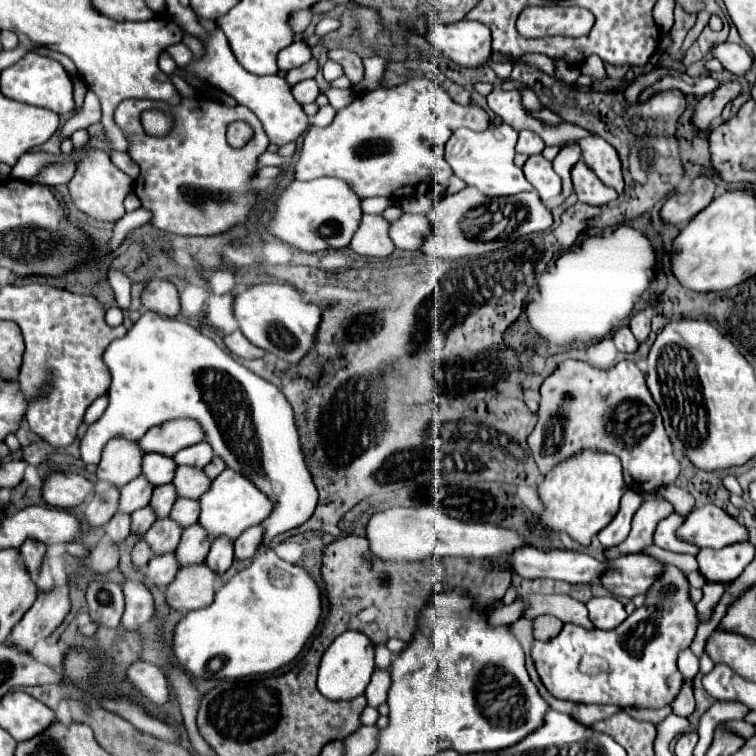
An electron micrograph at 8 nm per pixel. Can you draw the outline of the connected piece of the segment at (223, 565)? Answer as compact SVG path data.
M217 537L211 543L211 551L209 551L205 563L213 571L223 575L231 567L231 563L233 563L233 541L229 541L227 537Z

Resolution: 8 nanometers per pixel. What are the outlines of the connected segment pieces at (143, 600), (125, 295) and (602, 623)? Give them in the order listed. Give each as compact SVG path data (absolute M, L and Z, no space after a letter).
M129 535L121 543L121 561L119 569L125 577L123 581L123 593L125 593L125 613L121 619L121 625L129 631L139 629L143 623L147 623L155 615L153 595L149 587L143 581L143 571L137 569L131 563L131 551L133 546L142 539L141 535Z
M109 271L109 285L115 291L117 305L123 311L127 311L129 305L131 305L131 281L123 273L119 273L119 271Z
M591 597L587 601L587 609L597 629L613 629L627 619L623 603L615 597Z

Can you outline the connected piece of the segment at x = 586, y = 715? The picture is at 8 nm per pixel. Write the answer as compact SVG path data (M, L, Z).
M549 691L545 695L545 699L551 703L553 709L569 713L571 717L575 717L577 721L585 723L585 725L593 725L601 719L611 717L613 713L619 711L617 705L585 705L585 703L575 703L575 701L565 701L565 699L557 699L553 697Z

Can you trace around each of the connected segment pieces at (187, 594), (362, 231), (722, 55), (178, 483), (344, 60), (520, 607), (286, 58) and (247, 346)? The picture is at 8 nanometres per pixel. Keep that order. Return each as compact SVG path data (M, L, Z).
M205 563L179 569L175 581L167 587L165 599L177 611L195 611L213 603L219 575Z
M363 215L349 247L359 255L389 257L395 245L387 233L389 233L389 223L381 215Z
M719 43L711 49L711 55L733 75L743 75L751 69L751 53L737 43Z
M181 465L181 467L177 467L173 485L177 487L179 497L199 499L205 491L209 491L211 479L205 475L203 469L193 469L189 465Z
M333 49L327 55L329 55L329 59L339 61L343 65L345 75L349 77L349 81L353 85L361 83L361 79L363 79L363 61L361 61L361 57L357 53L347 51L347 49Z
M517 599L515 603L497 609L497 611L491 615L491 623L513 623L513 621L517 621L517 619L523 617L525 609L527 609L527 603L525 603L523 599Z
M295 41L279 53L277 65L281 71L289 71L289 69L305 65L309 59L311 59L311 49L303 41Z
M239 329L229 333L229 335L225 335L225 345L227 345L227 349L231 353L235 353L241 359L259 359L259 357L265 355L265 351L255 347L253 343L249 343L249 339Z

